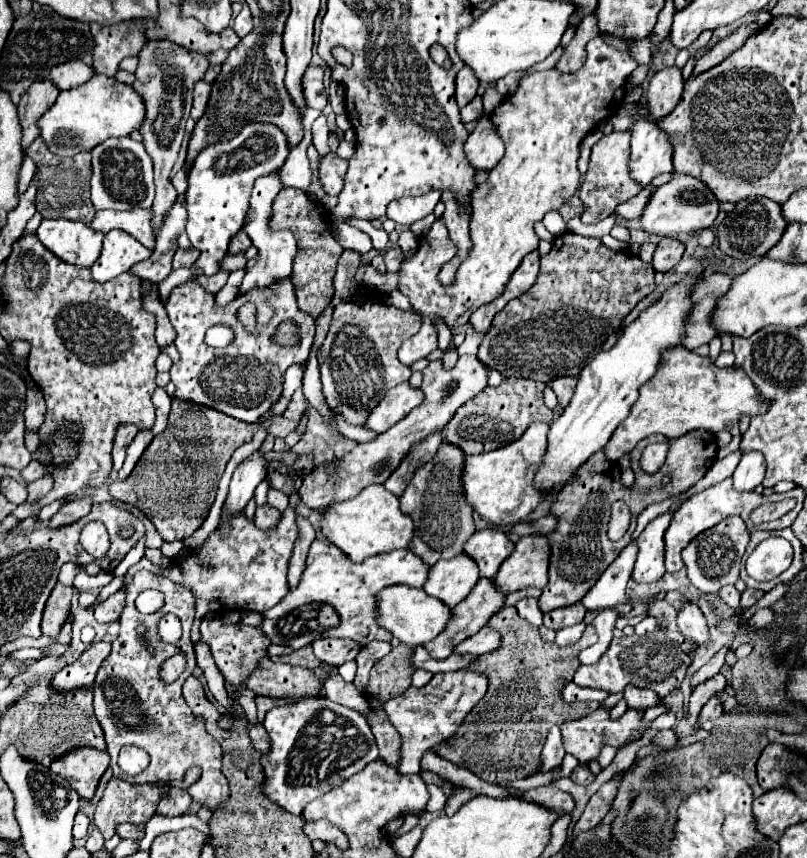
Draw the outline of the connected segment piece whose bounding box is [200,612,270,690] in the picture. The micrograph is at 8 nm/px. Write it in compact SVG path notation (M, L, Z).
M208 612L202 618L200 634L202 634L202 642L206 642L210 646L220 674L236 690L244 690L246 688L244 680L258 668L258 662L264 656L268 656L266 648L270 646L270 640L268 640L268 636L264 636L264 632L260 628L246 626L242 622L238 622L238 624L224 624L224 618L220 614L214 614L214 612Z

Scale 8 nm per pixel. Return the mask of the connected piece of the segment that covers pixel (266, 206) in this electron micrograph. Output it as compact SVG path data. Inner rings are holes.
M280 168L274 170L272 174L260 176L254 184L252 190L252 198L250 198L250 210L246 216L246 224L244 224L244 232L250 236L252 244L258 248L258 262L246 270L246 276L239 286L238 295L244 294L250 288L258 288L258 286L268 286L274 280L280 280L284 276L292 274L292 258L296 254L296 238L290 230L274 230L270 226L272 220L272 204L274 198L278 196L278 192L282 190L282 182L280 182Z

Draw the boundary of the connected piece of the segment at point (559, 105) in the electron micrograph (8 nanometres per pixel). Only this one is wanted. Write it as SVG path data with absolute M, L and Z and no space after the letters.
M602 38L590 40L586 52L586 64L574 74L562 74L556 68L524 74L516 92L510 94L490 116L506 144L506 154L496 168L492 168L488 180L480 184L476 196L472 196L474 208L470 218L470 236L474 246L468 260L460 266L452 286L442 286L436 278L440 268L448 262L448 230L440 220L436 220L428 234L420 238L416 256L402 264L398 290L408 296L412 308L422 314L420 332L400 346L398 354L402 364L412 366L438 348L432 324L436 316L442 316L448 326L464 324L478 306L500 296L522 258L538 250L540 238L534 232L534 224L550 210L560 210L560 206L578 190L578 146L590 130L616 114L618 104L624 98L624 84L638 66L630 54L618 52L604 44Z

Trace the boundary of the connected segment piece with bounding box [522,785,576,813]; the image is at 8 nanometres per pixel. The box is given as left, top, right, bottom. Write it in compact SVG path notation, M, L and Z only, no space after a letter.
M550 785L526 790L524 796L528 801L544 804L548 808L562 809L567 813L574 810L576 803L569 793L563 792Z

